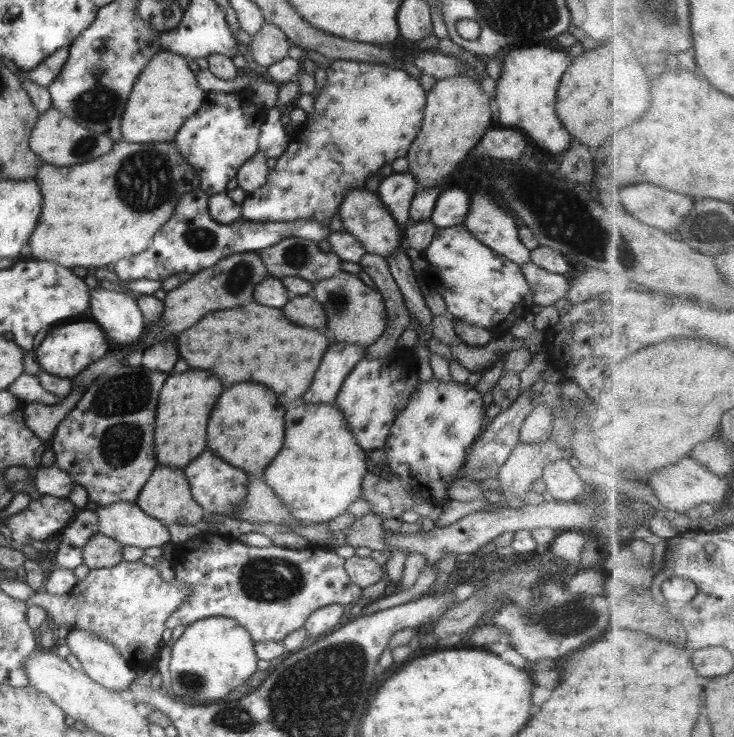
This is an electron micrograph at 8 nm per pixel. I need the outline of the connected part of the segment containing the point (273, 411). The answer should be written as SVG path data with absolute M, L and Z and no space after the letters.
M236 384L222 392L207 424L207 448L249 474L263 473L282 448L286 437L284 406L276 394L260 384Z

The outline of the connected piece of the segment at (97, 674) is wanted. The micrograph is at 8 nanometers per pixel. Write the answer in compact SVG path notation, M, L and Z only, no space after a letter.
M80 629L72 630L66 641L71 654L81 662L83 672L108 690L120 693L128 690L128 686L138 679L137 671L110 642Z

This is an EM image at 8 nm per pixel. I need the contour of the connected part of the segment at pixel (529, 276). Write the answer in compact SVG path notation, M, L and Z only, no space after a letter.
M532 261L521 264L520 268L532 290L533 304L538 306L554 304L570 289L571 281L568 281L564 275L552 274Z

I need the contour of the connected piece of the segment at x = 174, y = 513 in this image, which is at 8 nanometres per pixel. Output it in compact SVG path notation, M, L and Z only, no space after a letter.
M162 464L156 466L148 482L142 486L135 502L146 514L162 520L167 526L171 523L199 526L202 523L202 516L207 512L191 495L190 484L184 470L174 466L162 466Z

